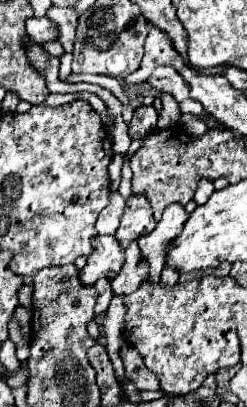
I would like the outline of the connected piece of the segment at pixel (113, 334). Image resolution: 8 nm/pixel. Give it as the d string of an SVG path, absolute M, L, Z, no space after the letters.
M115 295L111 299L111 305L109 305L109 311L103 319L103 331L105 331L105 337L107 337L107 351L109 351L109 357L111 357L111 363L113 363L113 369L117 373L117 377L123 375L123 363L121 363L121 357L119 357L119 349L123 345L123 327L125 327L125 303L123 303L123 295Z

